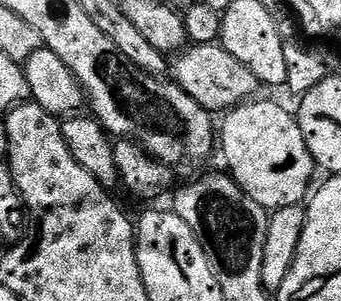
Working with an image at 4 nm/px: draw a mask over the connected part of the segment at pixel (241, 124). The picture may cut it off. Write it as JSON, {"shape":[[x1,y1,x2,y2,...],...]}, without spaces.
{"shape":[[262,99,240,103,238,107,232,107,222,116,221,151,223,147,223,159,228,167,226,170,237,186,246,195,253,197,257,205,266,207,268,212,273,212,279,207,294,207,302,204,312,190,311,178,317,175,317,168,309,153,309,145,305,145,305,137,301,137,298,118,292,112,290,115,281,104]]}

